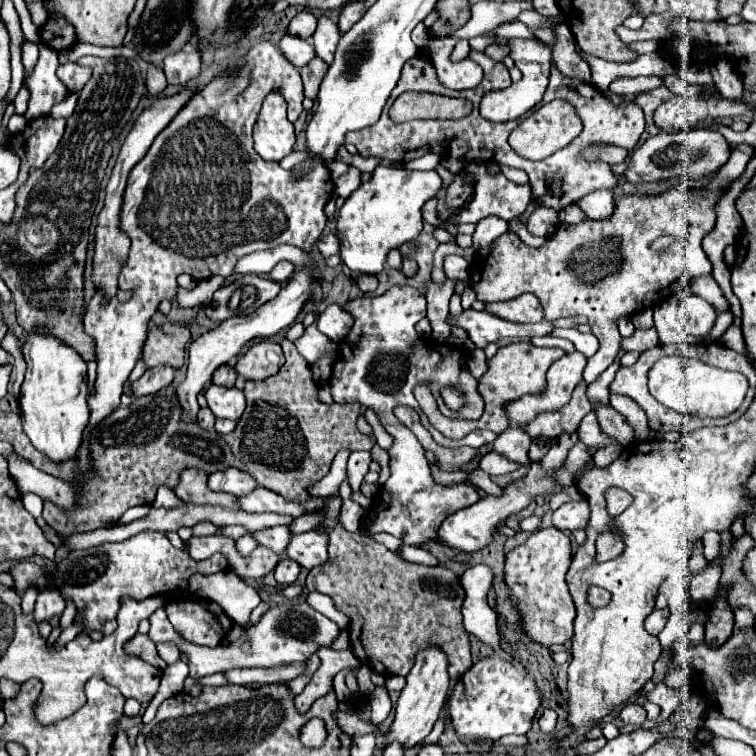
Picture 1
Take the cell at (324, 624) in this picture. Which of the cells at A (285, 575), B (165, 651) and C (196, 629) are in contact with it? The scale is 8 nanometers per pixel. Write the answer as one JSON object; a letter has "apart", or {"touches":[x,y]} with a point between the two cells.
{"A":"apart","B":{"touches":[171,641]},"C":{"touches":[182,637]}}

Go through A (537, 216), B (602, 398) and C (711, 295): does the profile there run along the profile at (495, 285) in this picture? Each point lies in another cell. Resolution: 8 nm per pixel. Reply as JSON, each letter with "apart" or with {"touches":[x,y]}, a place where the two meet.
{"A":{"touches":[552,231]},"B":{"touches":[600,375]},"C":{"touches":[699,276]}}

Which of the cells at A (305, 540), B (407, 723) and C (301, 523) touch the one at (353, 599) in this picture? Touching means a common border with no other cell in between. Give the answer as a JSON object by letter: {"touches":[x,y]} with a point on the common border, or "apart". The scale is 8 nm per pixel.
{"A":{"touches":[328,538]},"B":{"touches":[426,649]},"C":{"touches":[322,519]}}

